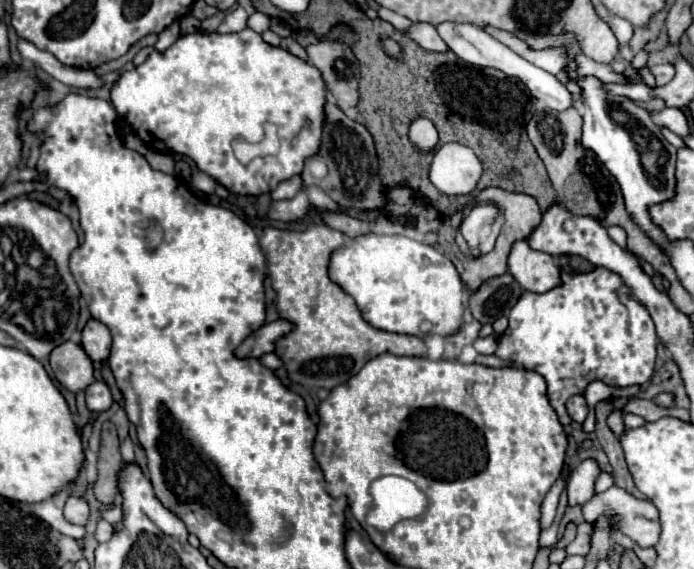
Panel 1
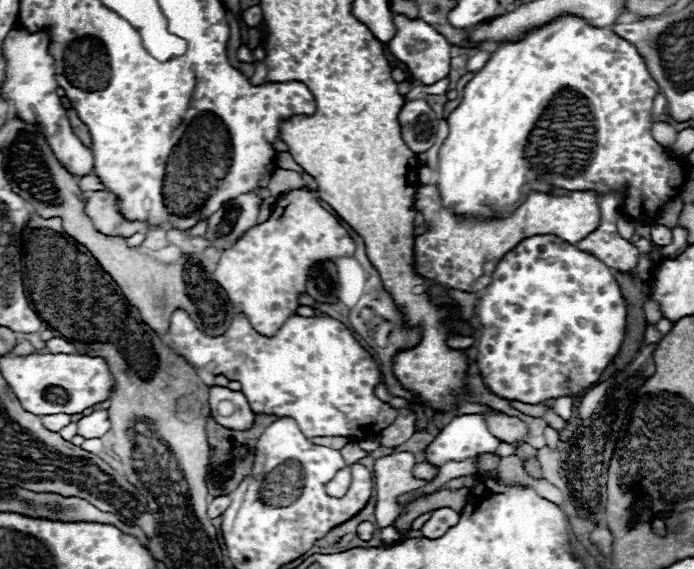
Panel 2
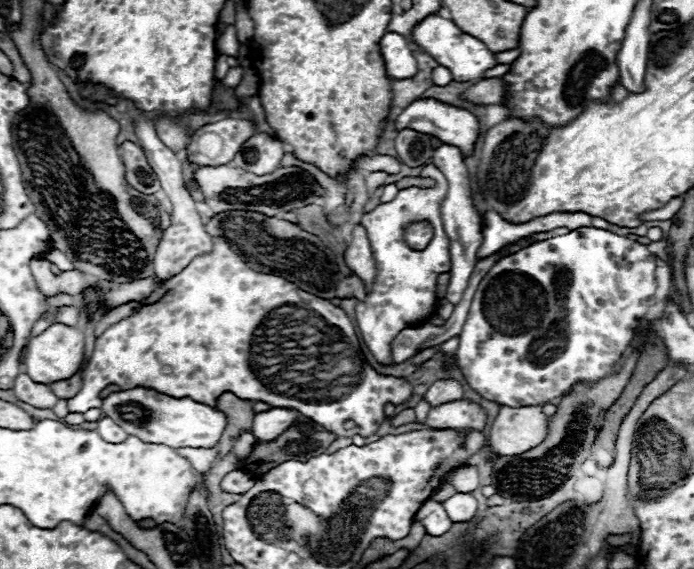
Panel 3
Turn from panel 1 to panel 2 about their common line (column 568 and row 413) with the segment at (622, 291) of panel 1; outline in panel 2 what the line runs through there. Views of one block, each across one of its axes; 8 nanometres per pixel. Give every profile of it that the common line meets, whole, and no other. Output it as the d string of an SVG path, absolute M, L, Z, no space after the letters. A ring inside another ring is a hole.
M174 310L170 318L168 336L174 348L194 366L212 366L212 374L222 374L228 380L238 380L242 384L242 394L246 396L250 408L256 414L276 414L290 416L298 422L298 428L306 438L314 436L354 436L354 440L374 438L382 428L396 420L396 410L376 398L374 388L380 384L380 368L376 360L356 342L352 332L332 316L310 316L292 314L274 336L262 336L252 326L244 314L238 314L232 326L220 336L206 336L196 328L192 318L182 310Z

